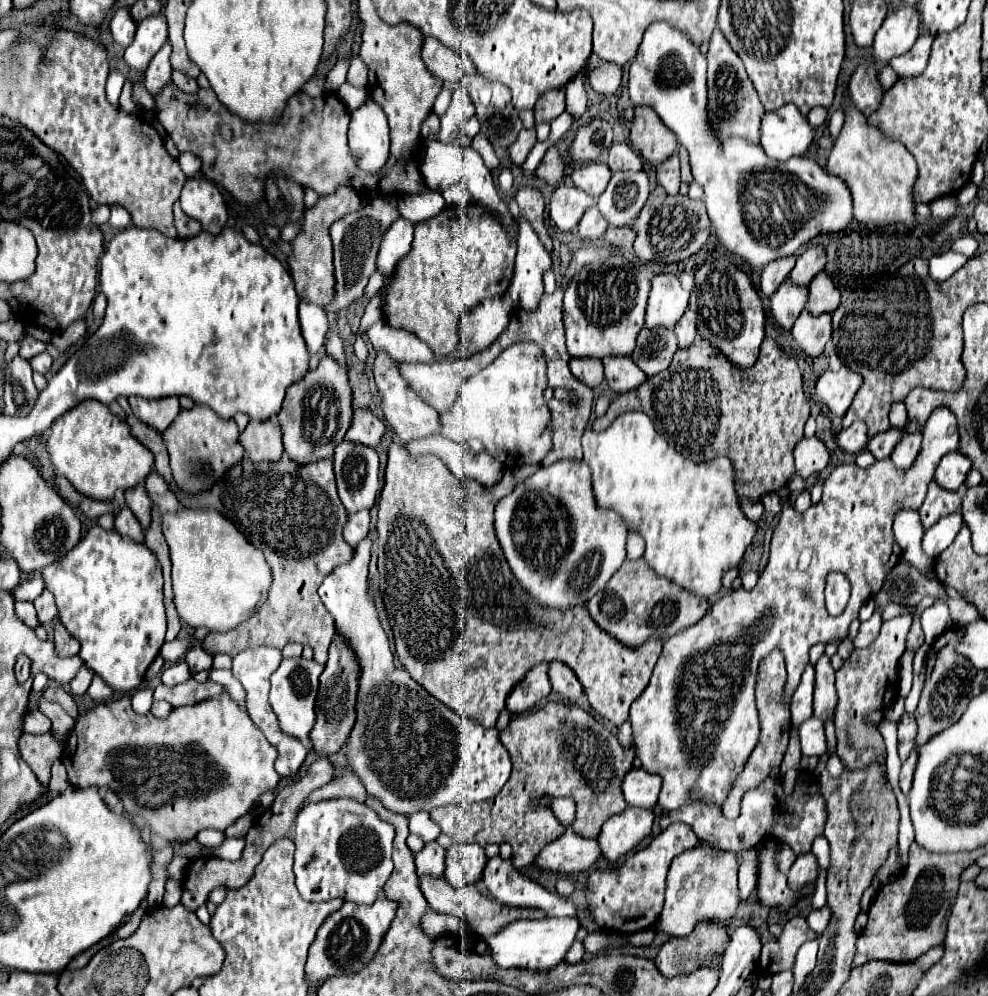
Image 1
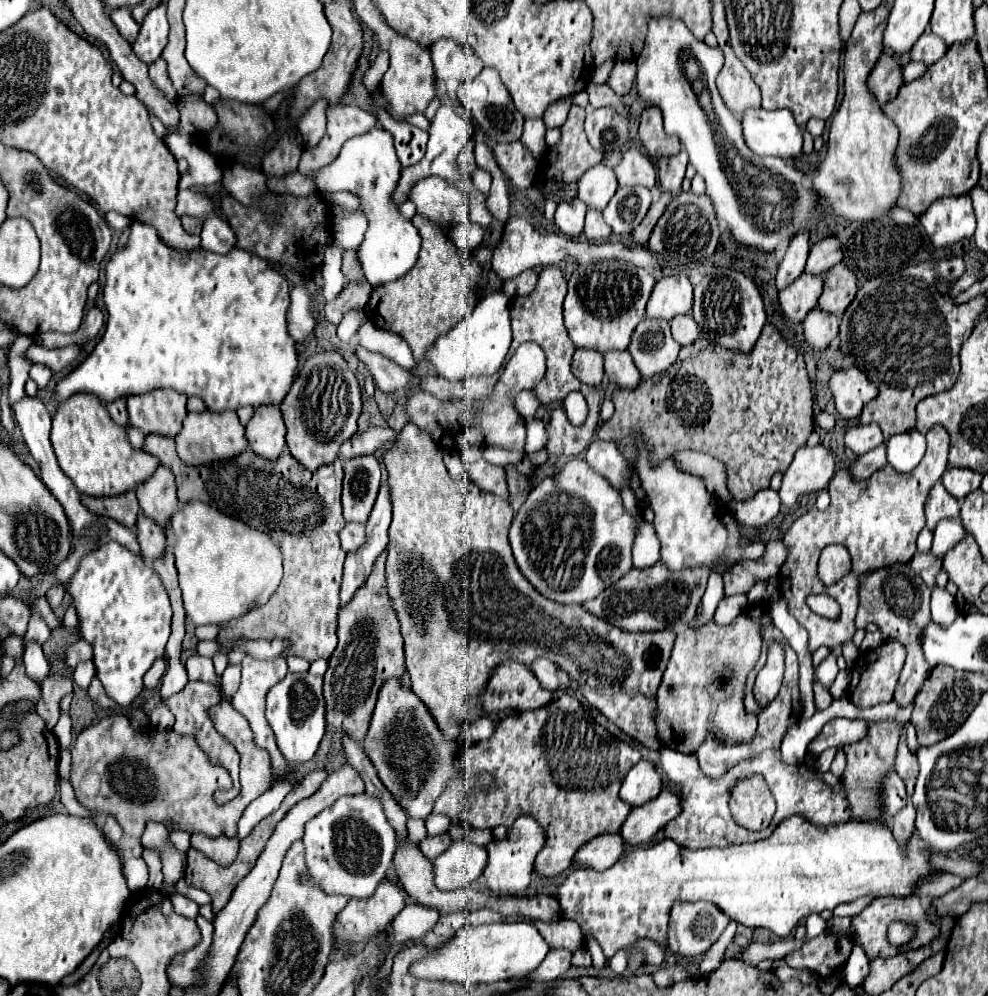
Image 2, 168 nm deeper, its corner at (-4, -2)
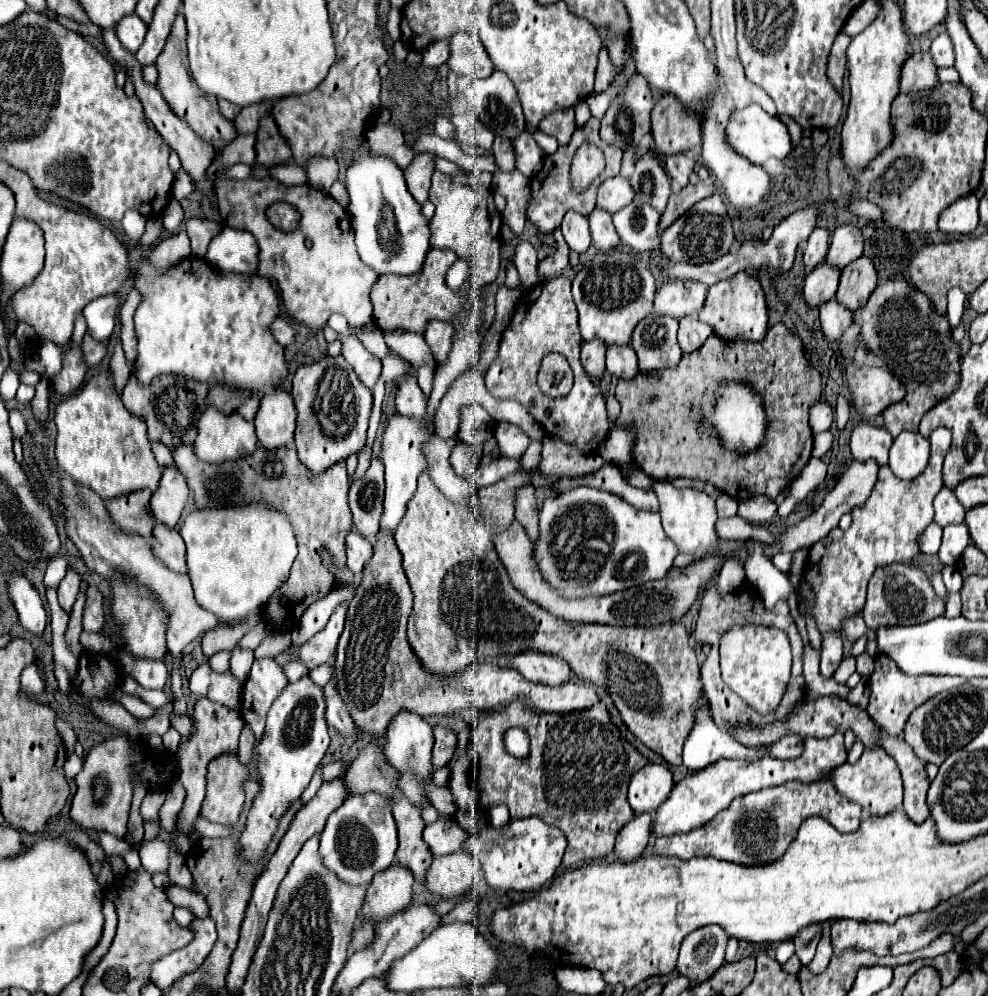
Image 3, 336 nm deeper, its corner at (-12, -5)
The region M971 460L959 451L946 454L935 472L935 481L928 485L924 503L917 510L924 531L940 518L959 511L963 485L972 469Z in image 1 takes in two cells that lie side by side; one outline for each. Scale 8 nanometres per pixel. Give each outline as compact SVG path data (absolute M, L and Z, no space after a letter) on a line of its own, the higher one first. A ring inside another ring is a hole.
M959 451L948 453L939 462L935 481L945 490L960 493L972 468L971 460L965 458Z
M936 481L928 485L924 503L917 510L924 531L930 529L940 518L959 511L962 494L940 487Z

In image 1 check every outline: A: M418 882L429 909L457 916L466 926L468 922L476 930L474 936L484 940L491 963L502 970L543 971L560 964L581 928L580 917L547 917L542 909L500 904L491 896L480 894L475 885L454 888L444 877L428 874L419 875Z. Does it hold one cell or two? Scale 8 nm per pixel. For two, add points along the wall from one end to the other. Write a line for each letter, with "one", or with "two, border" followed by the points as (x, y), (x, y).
A: two, border (546, 917), (515, 919), (484, 940)

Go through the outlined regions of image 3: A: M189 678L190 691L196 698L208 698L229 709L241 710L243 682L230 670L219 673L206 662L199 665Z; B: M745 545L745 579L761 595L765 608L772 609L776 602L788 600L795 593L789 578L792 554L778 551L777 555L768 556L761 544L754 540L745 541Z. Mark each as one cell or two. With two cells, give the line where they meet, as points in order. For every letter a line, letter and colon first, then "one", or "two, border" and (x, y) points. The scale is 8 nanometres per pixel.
A: one
B: two, border (772, 556), (773, 564), (788, 575)

